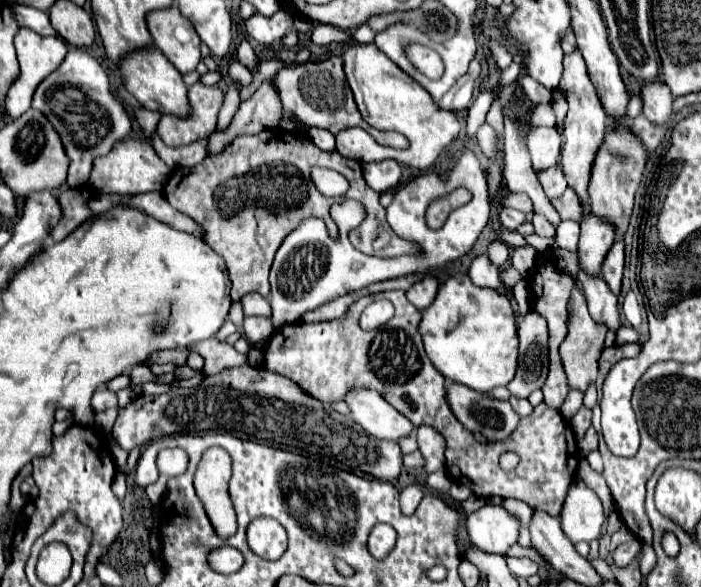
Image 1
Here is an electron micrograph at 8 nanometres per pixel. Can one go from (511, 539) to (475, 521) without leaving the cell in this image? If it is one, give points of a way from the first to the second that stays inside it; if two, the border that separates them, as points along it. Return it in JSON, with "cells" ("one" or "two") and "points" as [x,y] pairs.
{"cells":"one","points":[[492,528]]}

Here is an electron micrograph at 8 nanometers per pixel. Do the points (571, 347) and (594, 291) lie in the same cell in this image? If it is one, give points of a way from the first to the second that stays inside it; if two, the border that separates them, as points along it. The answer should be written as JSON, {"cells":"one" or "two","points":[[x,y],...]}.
{"cells":"two","points":[[584,295],[586,297],[586,302],[591,317],[595,320],[595,323],[605,326],[608,329],[608,331]]}

